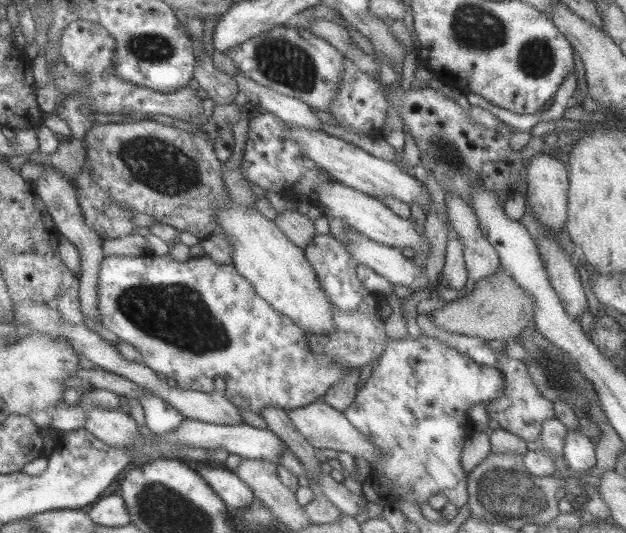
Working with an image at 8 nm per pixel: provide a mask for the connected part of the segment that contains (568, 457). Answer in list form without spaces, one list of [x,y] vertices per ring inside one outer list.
[[[567,430],[562,448],[563,458],[568,467],[579,473],[585,473],[586,469],[594,470],[594,442],[588,436],[580,434],[576,430]]]

